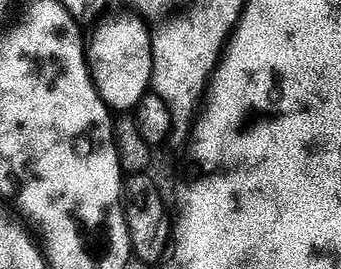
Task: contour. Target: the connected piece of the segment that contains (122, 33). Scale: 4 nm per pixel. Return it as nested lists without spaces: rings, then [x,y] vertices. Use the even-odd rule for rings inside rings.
[[[132,17],[133,19],[113,19],[110,23],[102,22],[91,35],[91,42],[87,47],[89,57],[89,72],[93,75],[93,83],[97,91],[103,97],[103,101],[114,112],[132,112],[143,101],[145,95],[150,94],[152,81],[152,37],[150,29],[144,19]]]

